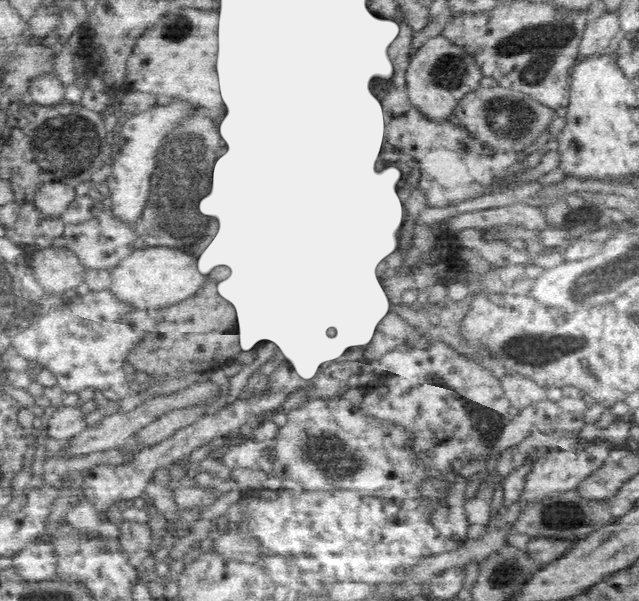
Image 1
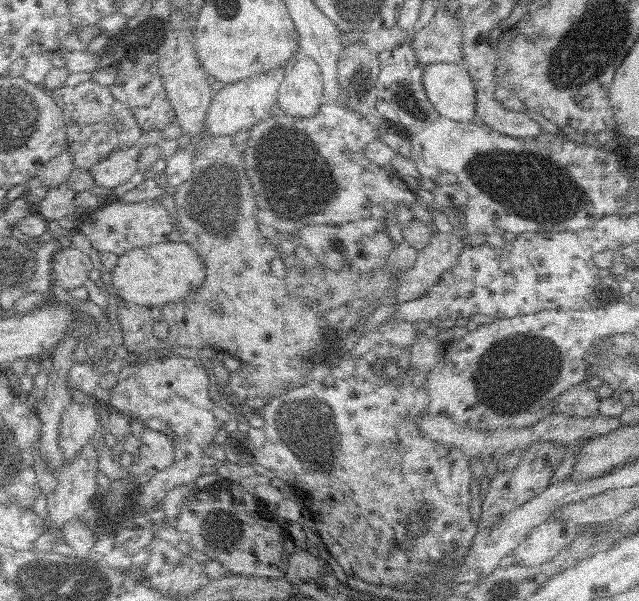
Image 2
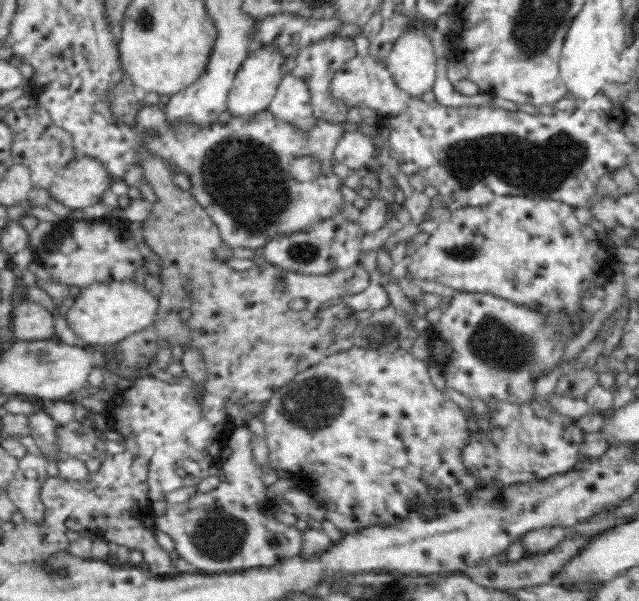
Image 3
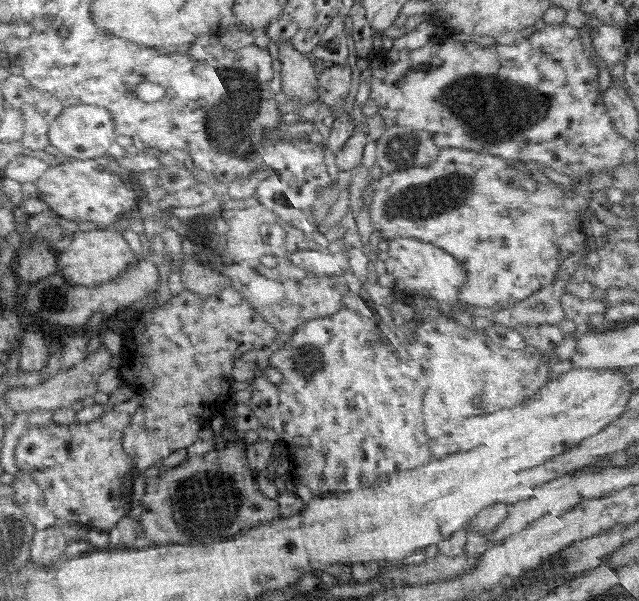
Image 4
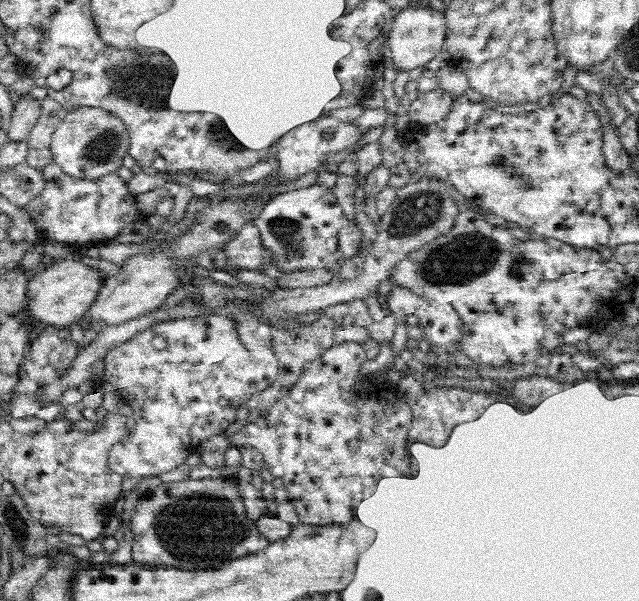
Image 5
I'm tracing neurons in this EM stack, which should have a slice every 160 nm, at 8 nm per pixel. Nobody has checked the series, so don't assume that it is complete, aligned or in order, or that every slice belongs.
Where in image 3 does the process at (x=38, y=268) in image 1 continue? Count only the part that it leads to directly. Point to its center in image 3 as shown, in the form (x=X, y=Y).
(x=31, y=321)

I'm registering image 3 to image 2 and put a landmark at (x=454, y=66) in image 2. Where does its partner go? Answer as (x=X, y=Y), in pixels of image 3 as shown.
(x=423, y=46)

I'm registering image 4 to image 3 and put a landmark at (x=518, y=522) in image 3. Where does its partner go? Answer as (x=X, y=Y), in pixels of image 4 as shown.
(x=480, y=490)

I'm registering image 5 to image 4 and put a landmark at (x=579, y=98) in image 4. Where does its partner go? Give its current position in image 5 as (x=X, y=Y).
(x=587, y=178)

